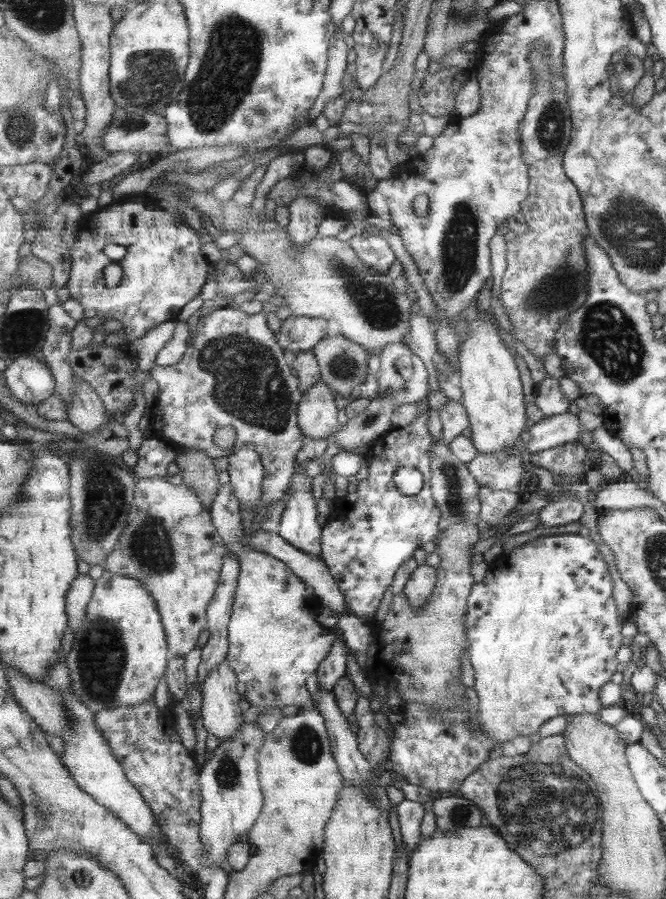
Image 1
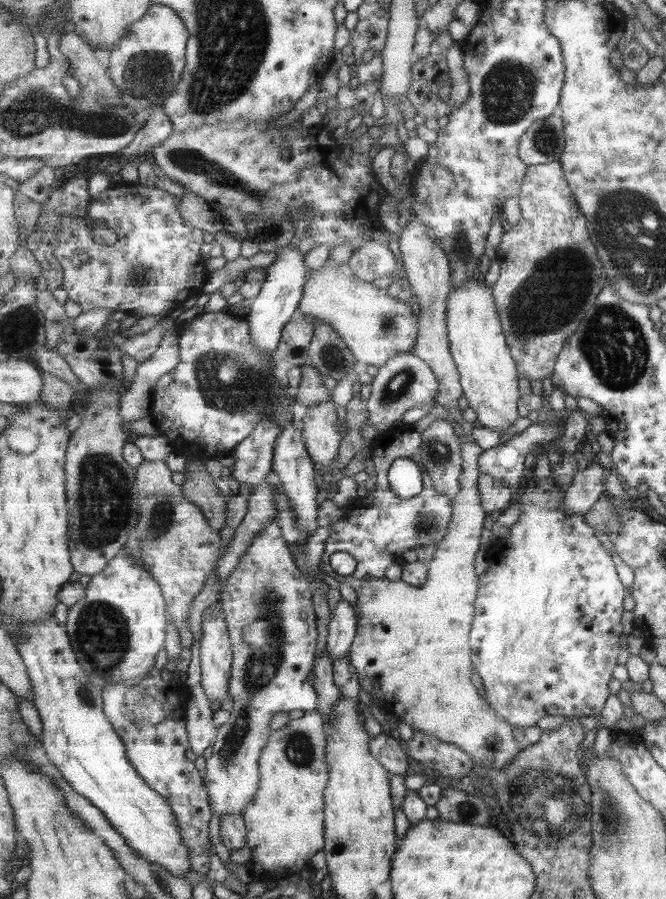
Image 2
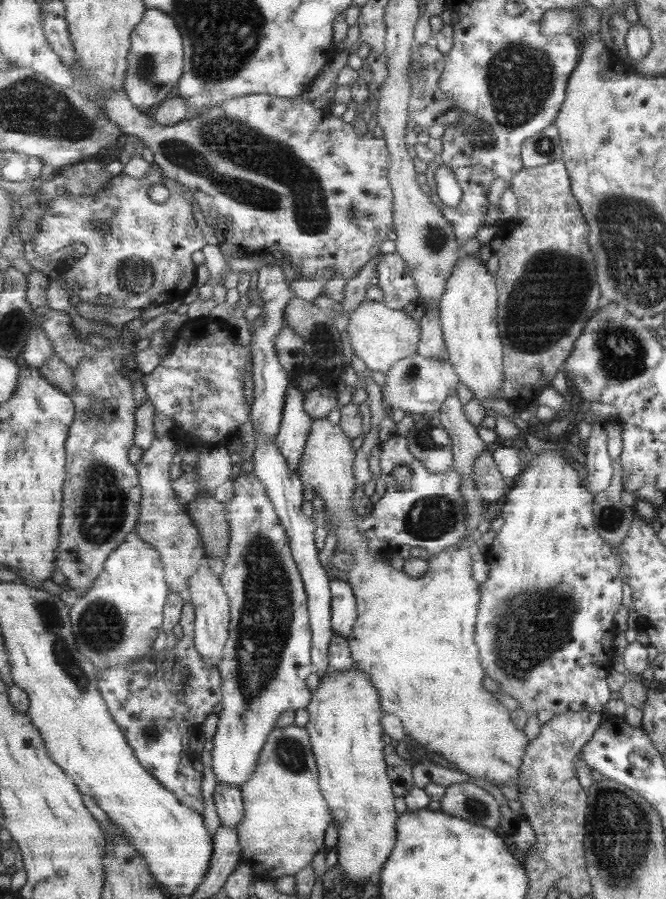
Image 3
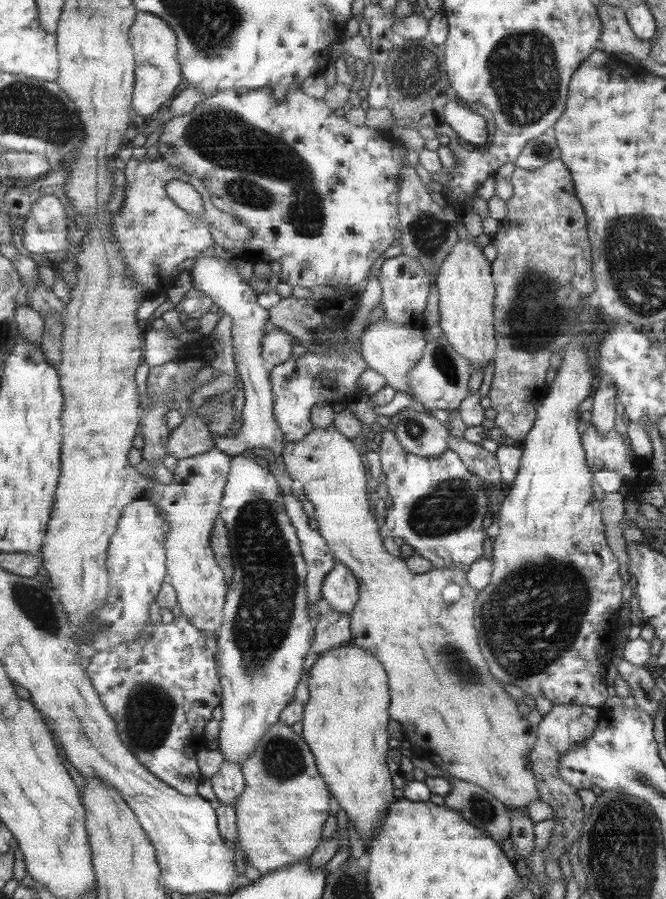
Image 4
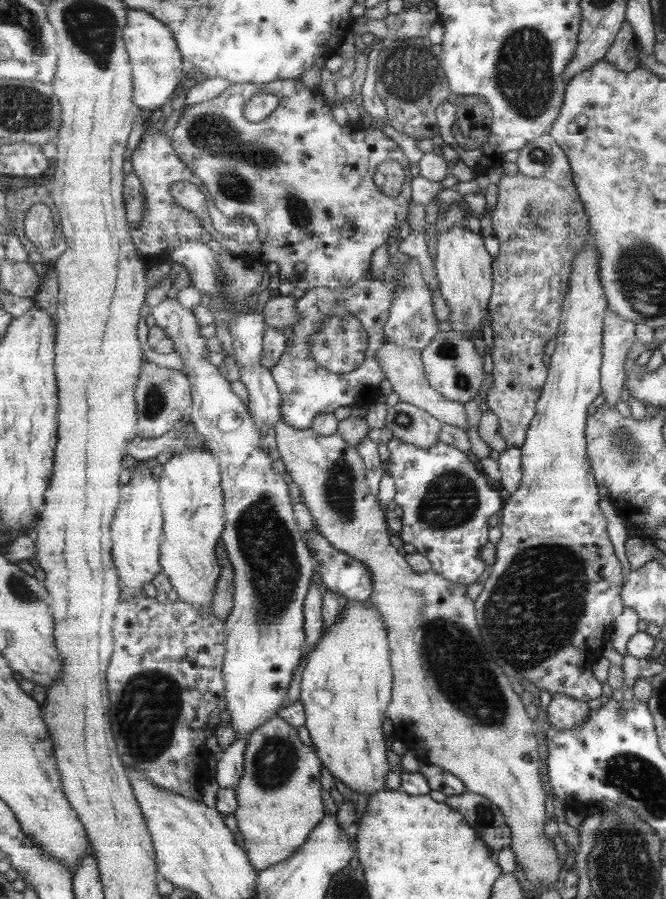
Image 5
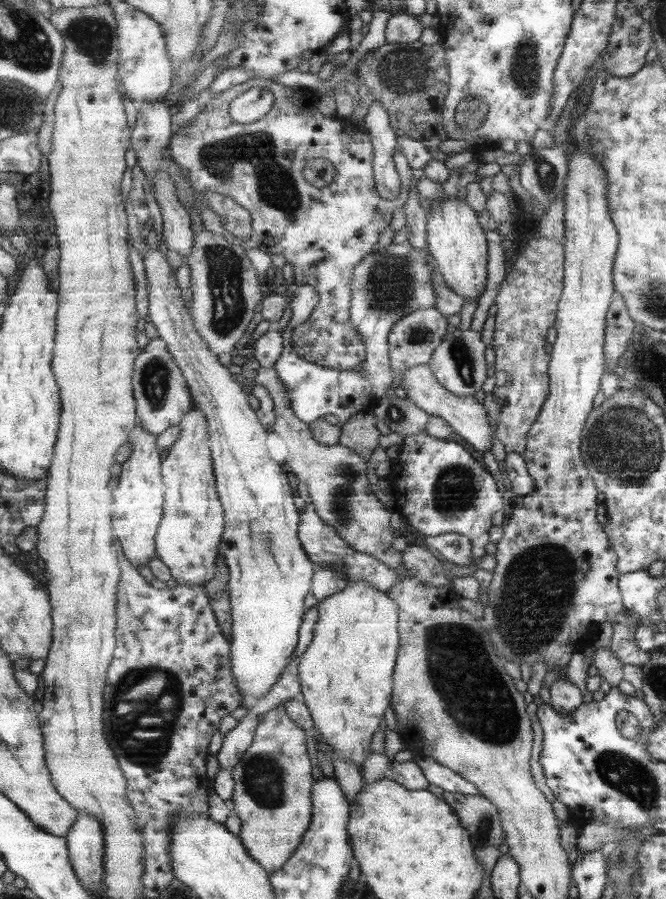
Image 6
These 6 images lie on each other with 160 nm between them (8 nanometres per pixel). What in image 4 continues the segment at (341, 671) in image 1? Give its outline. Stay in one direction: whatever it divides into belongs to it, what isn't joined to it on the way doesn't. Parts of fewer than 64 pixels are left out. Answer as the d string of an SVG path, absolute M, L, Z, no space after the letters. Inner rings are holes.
M336 560L336 567L325 579L322 595L326 607L352 615L361 600L357 577L342 562Z

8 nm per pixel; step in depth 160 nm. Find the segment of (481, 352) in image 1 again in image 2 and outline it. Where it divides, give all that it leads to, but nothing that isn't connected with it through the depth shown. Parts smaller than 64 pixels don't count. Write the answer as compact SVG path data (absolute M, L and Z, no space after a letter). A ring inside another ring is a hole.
M477 278L468 280L461 288L455 287L455 291L448 298L448 329L452 355L461 373L460 381L469 406L477 413L481 426L507 432L519 418L520 372L502 327L493 288Z

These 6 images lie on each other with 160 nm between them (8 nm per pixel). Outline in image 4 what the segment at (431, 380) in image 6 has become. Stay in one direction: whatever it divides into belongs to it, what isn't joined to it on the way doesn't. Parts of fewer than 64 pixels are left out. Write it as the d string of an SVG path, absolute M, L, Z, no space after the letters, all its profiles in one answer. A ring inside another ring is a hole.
M389 319L378 320L370 324L360 338L362 357L369 367L382 374L393 388L411 394L410 370L423 358L428 345L424 331L406 324L395 324Z

